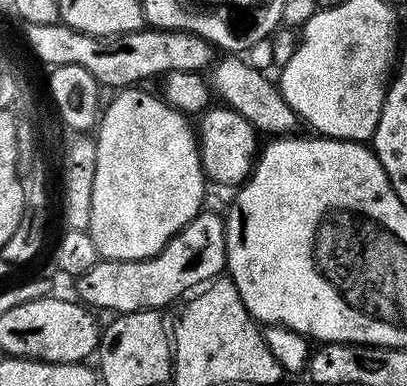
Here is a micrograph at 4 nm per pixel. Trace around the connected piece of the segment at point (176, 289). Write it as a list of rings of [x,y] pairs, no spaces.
[[[204,209],[149,259],[101,258],[86,273],[75,276],[75,298],[89,308],[105,307],[119,313],[168,309],[181,297],[217,278],[227,261],[223,218]]]

